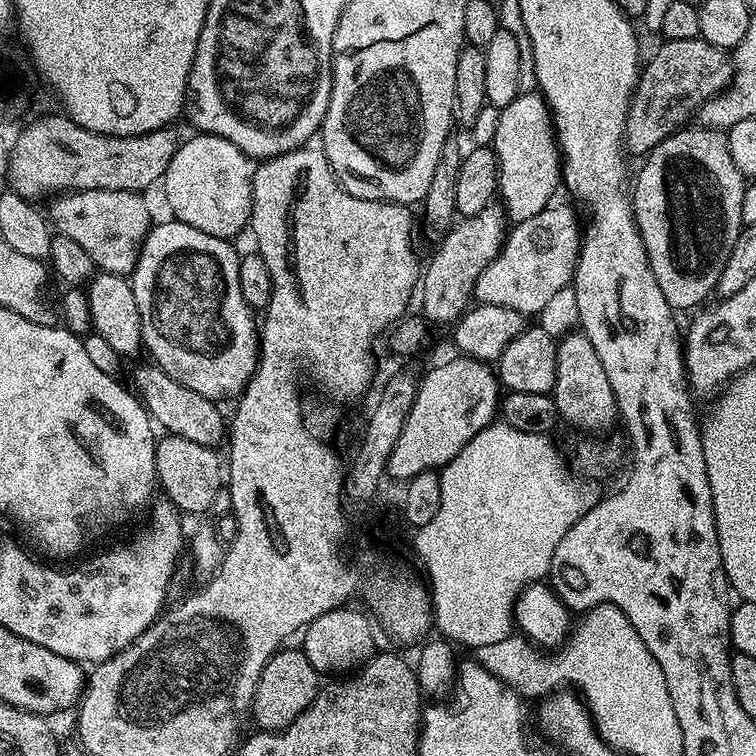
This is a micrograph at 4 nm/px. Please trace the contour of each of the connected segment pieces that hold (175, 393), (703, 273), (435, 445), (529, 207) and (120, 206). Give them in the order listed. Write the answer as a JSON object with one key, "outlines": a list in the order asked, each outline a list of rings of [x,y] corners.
{"outlines":[[[[151,362],[140,364],[133,370],[130,384],[149,416],[161,429],[164,427],[167,435],[190,438],[190,442],[198,442],[207,448],[216,448],[225,443],[226,416],[220,413],[221,405],[217,401],[202,398],[202,394],[182,386],[182,382],[174,382],[170,374]]],[[[685,126],[654,146],[654,150],[643,157],[641,164],[644,165],[637,176],[635,173],[630,188],[630,199],[658,290],[662,290],[673,310],[699,309],[707,301],[704,299],[715,293],[718,278],[722,278],[722,270],[726,270],[726,262],[738,242],[740,229],[744,227],[742,194],[746,177],[740,173],[738,166],[734,166],[727,135],[719,128]]],[[[455,358],[448,360],[445,364],[440,364],[425,380],[421,379],[418,384],[418,391],[414,398],[414,406],[402,426],[402,434],[398,437],[398,442],[394,445],[394,450],[388,458],[387,475],[392,476],[399,482],[406,482],[423,472],[439,470],[444,465],[450,463],[457,454],[488,424],[497,419],[500,401],[502,399],[502,385],[497,373],[492,372],[487,363],[483,360],[471,358]]],[[[539,91],[519,94],[514,98],[514,102],[510,102],[510,106],[500,109],[498,130],[494,130],[490,147],[496,153],[499,172],[498,200],[504,209],[505,217],[513,225],[525,222],[526,218],[533,217],[553,203],[552,195],[555,194],[556,187],[559,189],[562,184],[562,161],[556,133],[552,127],[552,114]]],[[[122,190],[65,192],[49,203],[53,204],[46,208],[46,216],[59,235],[74,238],[74,242],[78,242],[78,246],[90,254],[93,265],[99,271],[128,278],[136,269],[144,240],[154,223],[144,199],[141,193]]]]}

